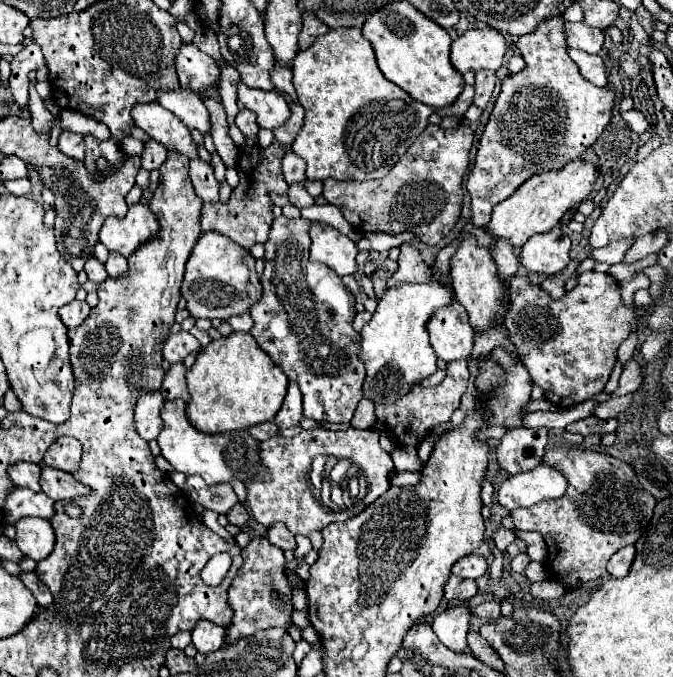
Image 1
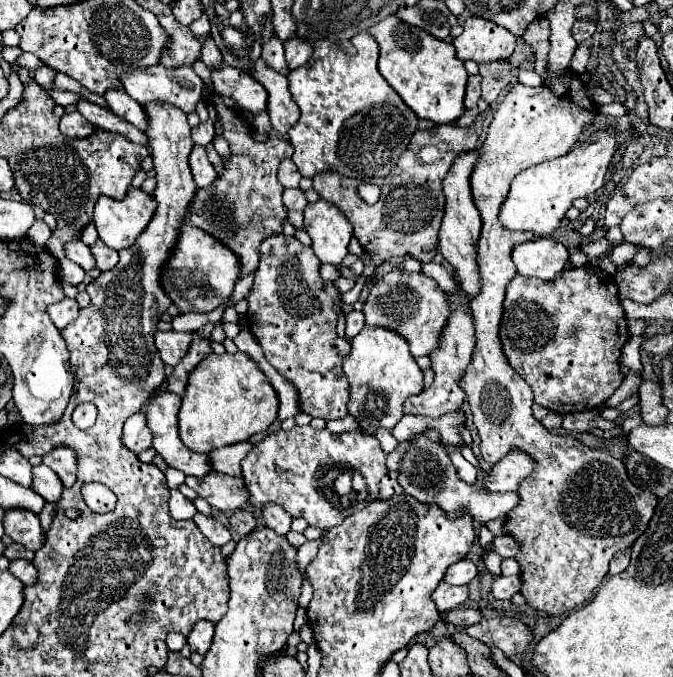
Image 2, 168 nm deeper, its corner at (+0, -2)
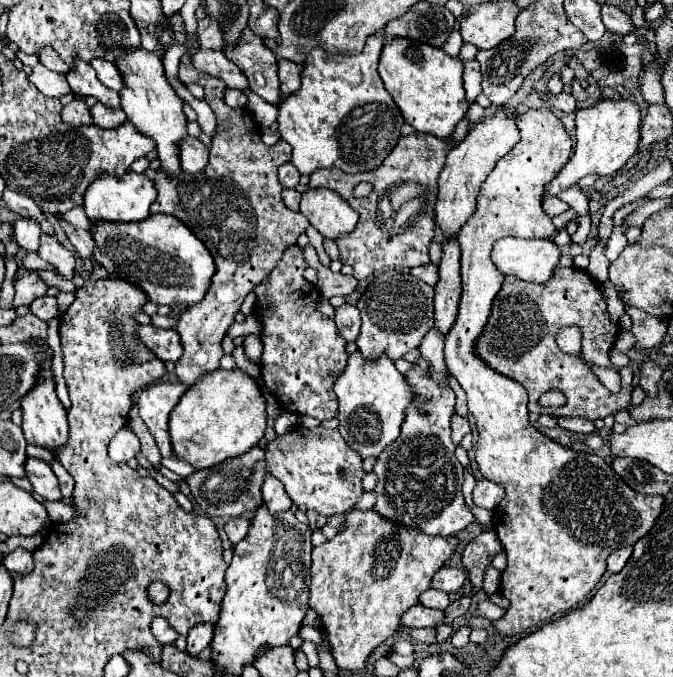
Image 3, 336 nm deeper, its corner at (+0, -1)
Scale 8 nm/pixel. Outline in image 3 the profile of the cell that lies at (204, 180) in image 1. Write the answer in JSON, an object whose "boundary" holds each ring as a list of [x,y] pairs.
{"boundary":[[[187,136],[179,144],[181,150],[181,168],[189,174],[197,174],[205,170],[207,166],[207,148],[201,144],[201,140]]]}

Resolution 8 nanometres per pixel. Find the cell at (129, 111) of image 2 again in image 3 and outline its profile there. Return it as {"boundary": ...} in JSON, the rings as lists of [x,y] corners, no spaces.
{"boundary":[[[75,58],[75,68],[67,74],[67,82],[71,86],[71,90],[75,94],[85,94],[85,96],[93,96],[95,100],[103,102],[105,106],[117,106],[121,108],[121,98],[115,90],[109,90],[95,74],[95,70],[85,64],[83,60]]]}

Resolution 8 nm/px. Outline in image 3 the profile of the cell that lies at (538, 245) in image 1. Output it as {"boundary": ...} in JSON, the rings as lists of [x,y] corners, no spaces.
{"boundary":[[[501,238],[495,242],[491,256],[495,266],[503,274],[513,274],[521,280],[543,284],[553,276],[553,270],[559,266],[561,250],[549,238]]]}

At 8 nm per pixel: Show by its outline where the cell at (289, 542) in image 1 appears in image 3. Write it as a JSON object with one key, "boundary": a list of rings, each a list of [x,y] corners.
{"boundary":[[[271,474],[265,476],[263,480],[263,504],[267,506],[269,514],[279,514],[279,512],[287,512],[291,508],[291,498],[285,494],[283,486],[279,480],[275,480]]]}

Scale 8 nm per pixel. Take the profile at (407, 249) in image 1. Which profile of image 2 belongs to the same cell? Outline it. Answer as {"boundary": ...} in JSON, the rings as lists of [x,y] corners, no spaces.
{"boundary":[[[395,269],[383,275],[373,287],[363,305],[365,325],[385,327],[399,333],[407,343],[413,357],[423,357],[437,347],[437,335],[449,319],[449,307],[445,307],[445,293],[439,285],[425,277],[423,273],[407,273],[405,269]]]}

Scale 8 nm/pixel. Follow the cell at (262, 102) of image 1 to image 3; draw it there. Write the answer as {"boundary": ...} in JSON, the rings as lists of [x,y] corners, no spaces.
{"boundary":[[[197,50],[191,64],[205,74],[221,78],[227,84],[227,88],[241,90],[241,92],[249,90],[247,78],[241,74],[241,70],[233,62],[229,62],[223,50]]]}

